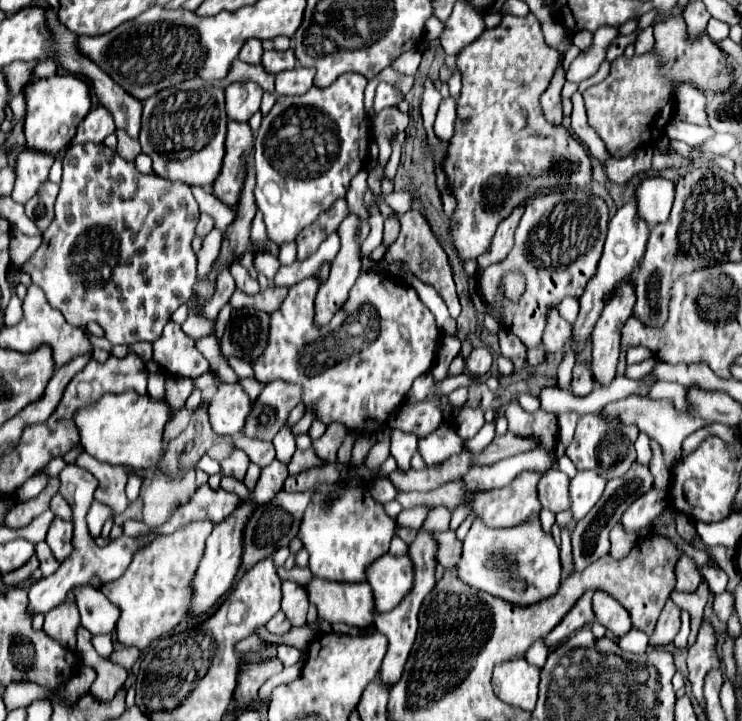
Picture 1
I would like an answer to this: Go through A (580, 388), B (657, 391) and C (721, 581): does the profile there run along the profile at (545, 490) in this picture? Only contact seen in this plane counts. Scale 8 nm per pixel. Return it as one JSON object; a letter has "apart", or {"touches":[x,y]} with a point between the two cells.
{"A":"apart","B":"apart","C":"apart"}

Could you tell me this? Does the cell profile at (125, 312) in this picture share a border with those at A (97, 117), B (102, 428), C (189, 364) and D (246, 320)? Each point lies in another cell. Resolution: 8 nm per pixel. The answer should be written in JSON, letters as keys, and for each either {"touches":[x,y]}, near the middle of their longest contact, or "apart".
{"A":{"touches":[86,143]},"B":"apart","C":{"touches":[162,331]},"D":"apart"}

